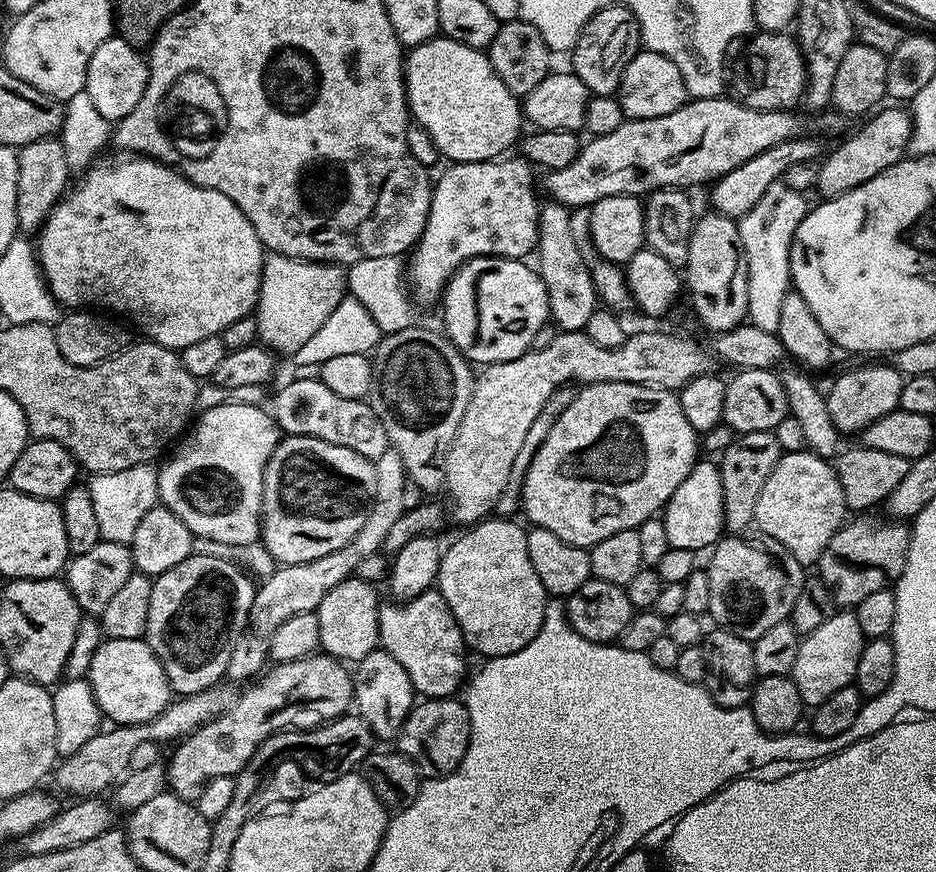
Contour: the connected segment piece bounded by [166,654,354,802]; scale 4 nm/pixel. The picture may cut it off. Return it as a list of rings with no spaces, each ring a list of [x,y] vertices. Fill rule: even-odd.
[[[313,654],[302,660],[285,660],[273,663],[271,666],[273,668],[269,667],[250,686],[253,688],[245,693],[242,692],[228,705],[225,712],[220,713],[207,724],[201,724],[195,732],[183,737],[175,745],[177,748],[172,757],[166,760],[167,787],[178,798],[193,802],[199,801],[202,790],[214,778],[236,777],[246,766],[246,762],[250,762],[258,746],[266,742],[266,738],[277,736],[279,732],[299,732],[321,727],[329,720],[337,720],[339,716],[345,715],[353,707],[353,673],[349,669],[344,669],[347,668],[345,661],[335,660],[333,656],[327,654]],[[291,704],[309,704],[312,708],[288,708]]]

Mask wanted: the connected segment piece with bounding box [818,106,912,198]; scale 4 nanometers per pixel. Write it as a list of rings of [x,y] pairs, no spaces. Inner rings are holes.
[[[881,107],[871,117],[873,120],[869,124],[862,125],[853,136],[845,135],[843,137],[845,140],[837,146],[836,152],[830,153],[828,161],[826,161],[826,156],[826,159],[820,164],[818,192],[821,192],[821,197],[831,198],[846,194],[862,186],[862,182],[870,182],[878,174],[882,174],[882,170],[905,159],[908,143],[912,137],[912,118],[905,109],[904,112],[900,109],[903,107],[888,107],[892,108]]]

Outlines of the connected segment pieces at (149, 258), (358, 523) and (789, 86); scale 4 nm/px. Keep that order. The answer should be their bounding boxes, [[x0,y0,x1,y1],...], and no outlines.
[[38,154,266,350],[260,435,375,565],[730,30,808,112]]

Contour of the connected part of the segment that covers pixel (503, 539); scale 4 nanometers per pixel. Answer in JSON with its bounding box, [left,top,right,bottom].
[436,518,549,658]

